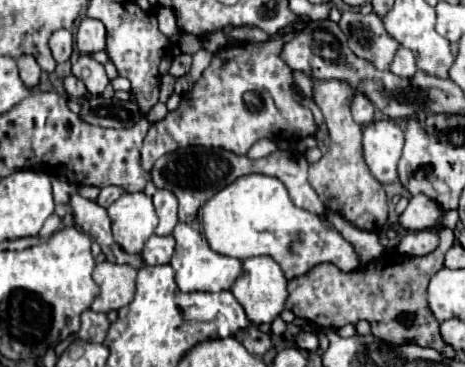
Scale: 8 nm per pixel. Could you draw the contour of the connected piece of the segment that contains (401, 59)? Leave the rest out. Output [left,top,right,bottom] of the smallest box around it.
[391,48,417,76]

